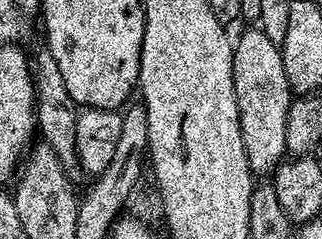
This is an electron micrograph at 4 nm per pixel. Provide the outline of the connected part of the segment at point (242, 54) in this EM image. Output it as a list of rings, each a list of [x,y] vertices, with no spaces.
[[[259,29],[244,31],[240,36],[235,36],[232,49],[232,76],[246,161],[253,176],[271,176],[286,158],[286,117],[294,98],[292,89],[286,81],[286,69],[282,65],[280,47]]]

